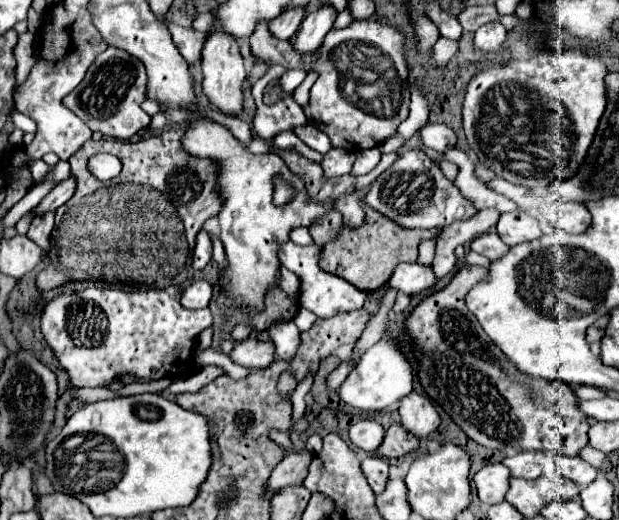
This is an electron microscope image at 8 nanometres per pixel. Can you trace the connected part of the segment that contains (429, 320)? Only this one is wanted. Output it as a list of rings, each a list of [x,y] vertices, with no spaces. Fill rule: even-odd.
[[[482,266],[462,268],[444,290],[422,300],[406,320],[410,338],[418,340],[418,376],[426,394],[444,408],[468,438],[486,448],[514,446],[578,456],[588,444],[590,426],[588,416],[578,410],[580,400],[570,384],[522,374],[466,308],[466,294],[486,276],[488,270]]]

